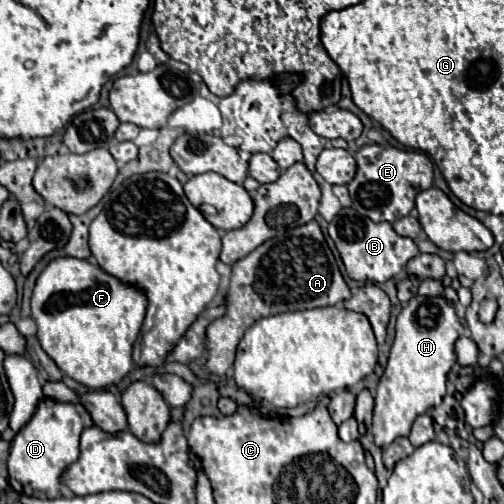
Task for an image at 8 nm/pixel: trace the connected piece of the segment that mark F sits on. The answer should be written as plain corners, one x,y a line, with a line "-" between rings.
72,256
50,260
32,294
32,318
38,326
40,346
64,374
94,390
118,384
132,370
132,348
146,306
148,300
142,288
124,284
100,266

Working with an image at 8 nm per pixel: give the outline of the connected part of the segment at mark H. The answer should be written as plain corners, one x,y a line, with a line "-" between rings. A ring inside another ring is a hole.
414,294
396,320
396,338
390,350
388,366
380,378
374,406
372,434
376,446
384,448
398,436
408,436
416,416
428,412
442,402
446,394
448,372
456,364
454,342
464,332
464,320
456,314
456,306
444,296

